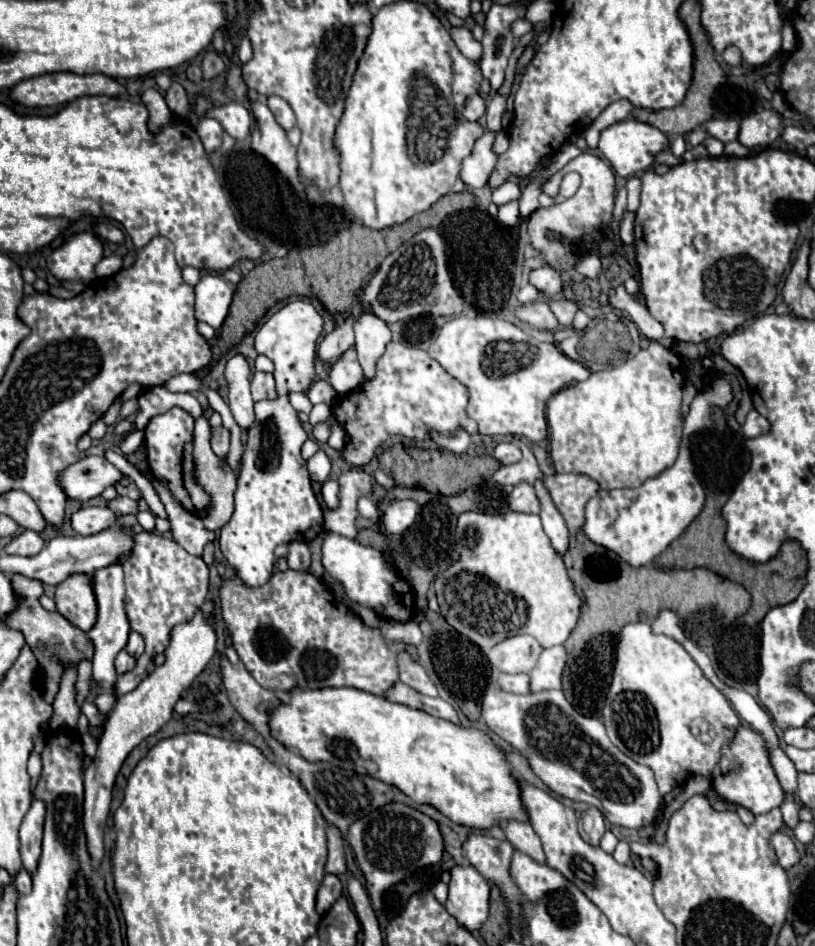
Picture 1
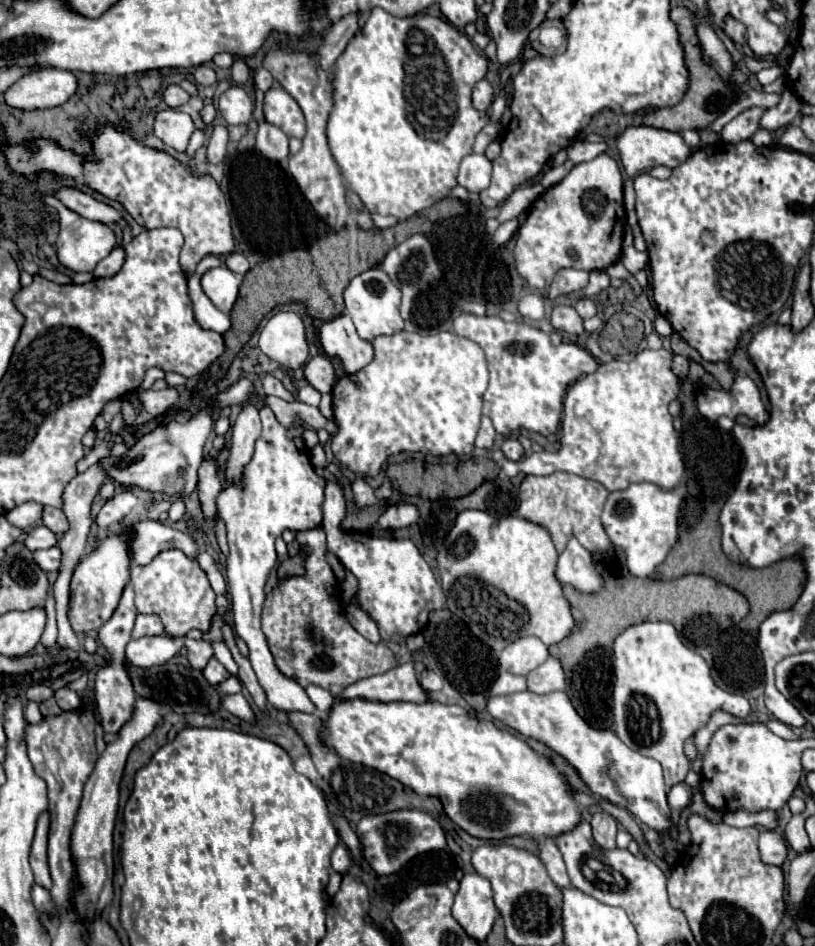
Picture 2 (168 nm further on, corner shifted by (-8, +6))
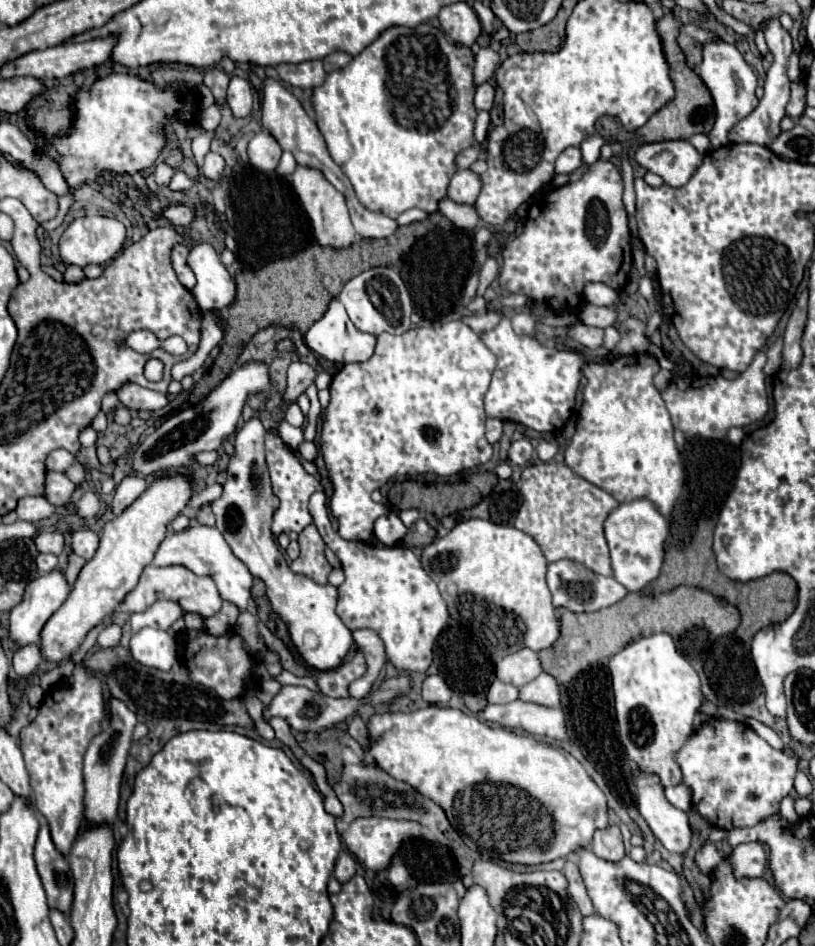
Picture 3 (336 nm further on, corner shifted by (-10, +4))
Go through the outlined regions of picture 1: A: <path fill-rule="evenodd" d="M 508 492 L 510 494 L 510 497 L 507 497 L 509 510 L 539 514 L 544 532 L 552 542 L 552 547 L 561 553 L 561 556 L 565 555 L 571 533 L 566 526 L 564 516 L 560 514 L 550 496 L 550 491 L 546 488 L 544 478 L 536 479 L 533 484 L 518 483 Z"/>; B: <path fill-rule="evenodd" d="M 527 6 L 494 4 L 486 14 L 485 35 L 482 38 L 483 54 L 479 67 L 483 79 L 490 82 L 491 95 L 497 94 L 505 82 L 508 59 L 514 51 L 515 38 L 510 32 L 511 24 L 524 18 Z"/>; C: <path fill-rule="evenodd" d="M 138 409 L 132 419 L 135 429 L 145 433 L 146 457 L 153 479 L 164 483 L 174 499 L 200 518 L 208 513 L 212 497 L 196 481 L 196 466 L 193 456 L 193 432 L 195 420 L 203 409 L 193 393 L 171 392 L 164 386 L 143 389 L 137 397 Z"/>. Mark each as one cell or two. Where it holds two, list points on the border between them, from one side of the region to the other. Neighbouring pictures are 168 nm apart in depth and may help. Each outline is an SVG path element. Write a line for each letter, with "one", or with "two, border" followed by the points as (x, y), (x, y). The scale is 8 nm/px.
A: two, border (533, 484), (532, 489), (539, 504), (539, 513)
B: one
C: two, border (194, 420), (183, 408), (171, 406), (164, 412), (156, 414), (146, 424), (144, 430)

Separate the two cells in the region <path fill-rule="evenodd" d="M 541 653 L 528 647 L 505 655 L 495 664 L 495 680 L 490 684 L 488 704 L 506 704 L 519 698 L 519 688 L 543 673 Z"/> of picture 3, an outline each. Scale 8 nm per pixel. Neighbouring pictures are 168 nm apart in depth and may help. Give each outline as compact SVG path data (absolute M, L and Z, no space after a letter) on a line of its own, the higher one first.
M528 647L505 655L495 664L495 678L504 683L515 685L516 688L521 688L530 681L537 679L538 675L543 672L541 653Z
M498 678L490 684L489 691L487 691L486 698L488 704L506 704L511 703L519 698L519 688L510 683L504 683Z

